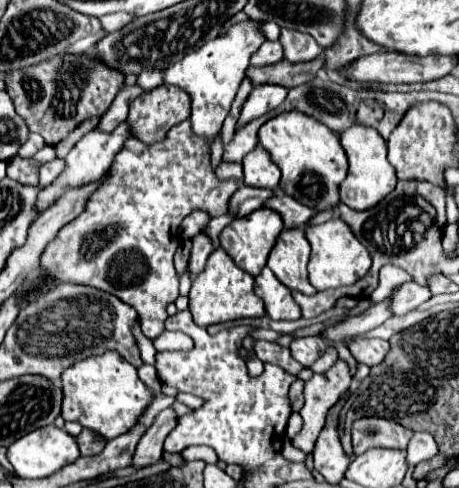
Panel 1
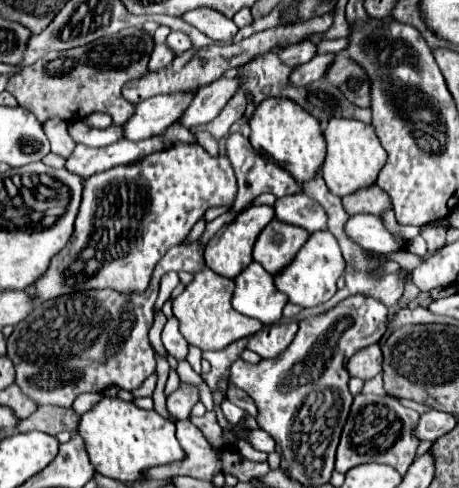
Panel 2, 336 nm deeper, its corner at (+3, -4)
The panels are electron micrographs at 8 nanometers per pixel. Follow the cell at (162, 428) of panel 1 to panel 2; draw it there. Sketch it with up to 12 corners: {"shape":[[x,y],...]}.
{"shape":[[182,384],[166,398],[174,420],[190,418],[198,386]]}

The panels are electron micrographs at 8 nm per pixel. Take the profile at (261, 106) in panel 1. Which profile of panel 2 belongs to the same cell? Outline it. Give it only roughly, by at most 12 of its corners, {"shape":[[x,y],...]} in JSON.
{"shape":[[318,54],[294,68],[290,82],[304,86],[324,78],[336,54]]}

